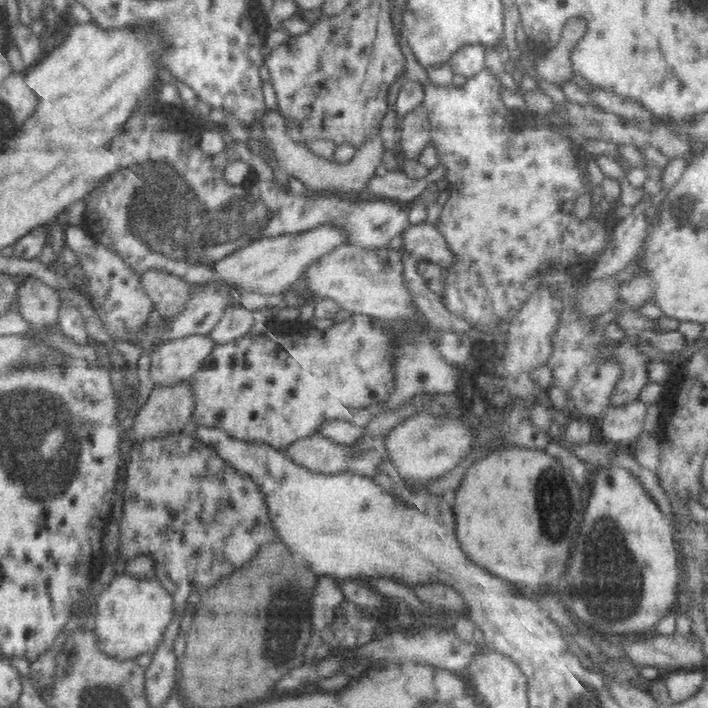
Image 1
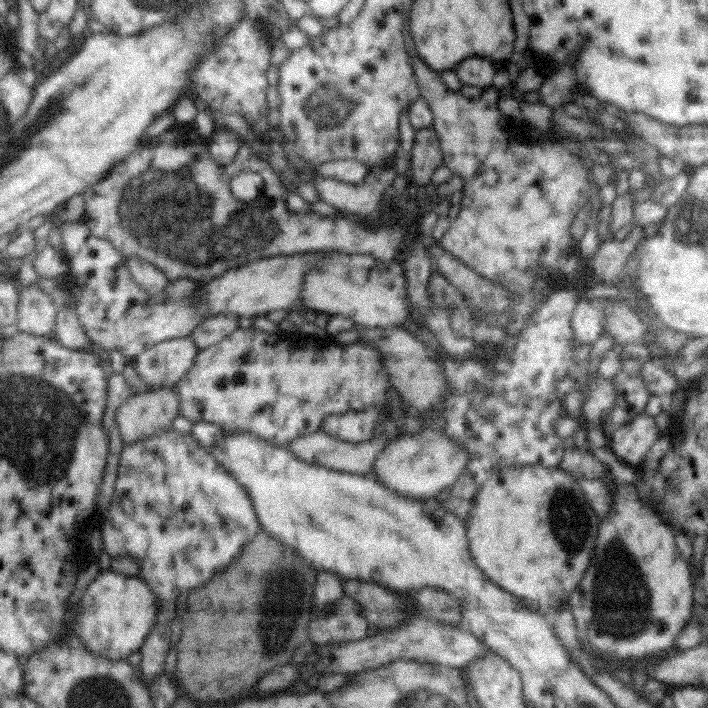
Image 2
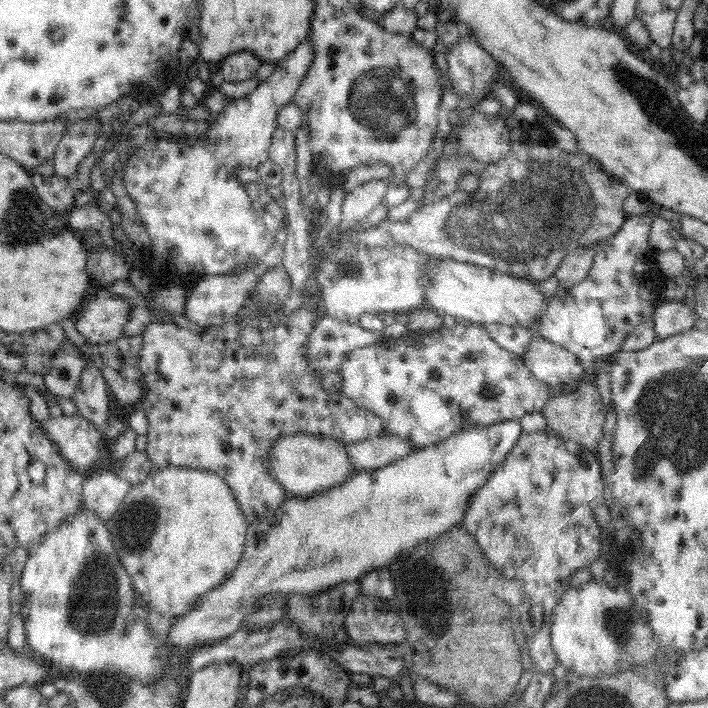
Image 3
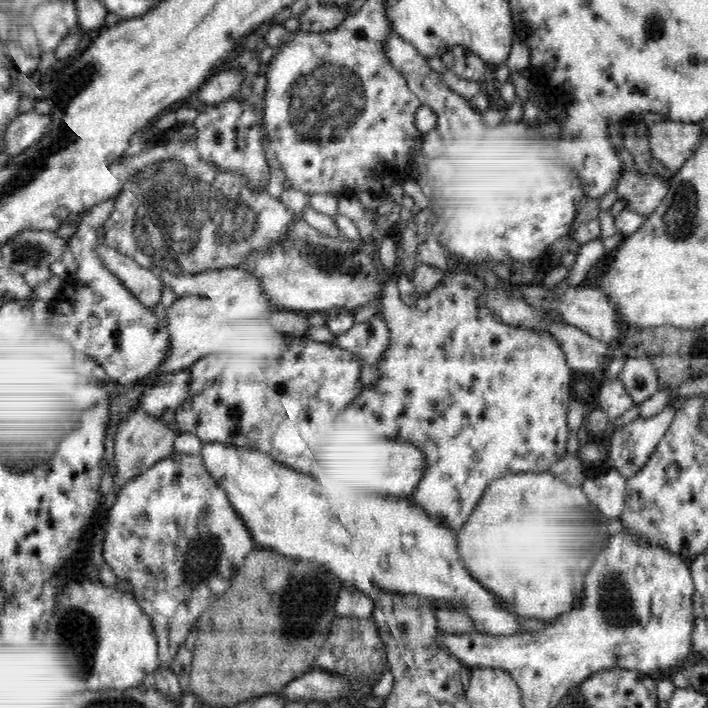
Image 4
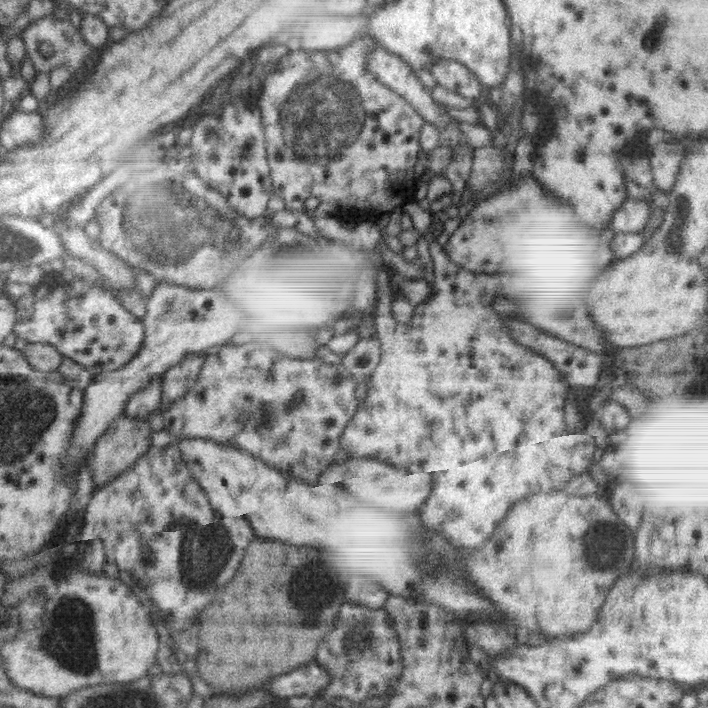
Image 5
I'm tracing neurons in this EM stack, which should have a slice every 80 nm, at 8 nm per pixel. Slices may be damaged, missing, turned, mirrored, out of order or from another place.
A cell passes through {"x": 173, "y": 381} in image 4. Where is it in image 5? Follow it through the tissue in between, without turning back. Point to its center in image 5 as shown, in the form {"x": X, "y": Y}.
{"x": 144, "y": 401}

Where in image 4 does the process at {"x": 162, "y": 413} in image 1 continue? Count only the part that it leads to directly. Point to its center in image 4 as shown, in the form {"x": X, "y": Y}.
{"x": 140, "y": 441}

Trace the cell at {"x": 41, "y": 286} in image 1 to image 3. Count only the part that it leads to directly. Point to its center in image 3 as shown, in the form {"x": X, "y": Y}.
{"x": 671, "y": 317}

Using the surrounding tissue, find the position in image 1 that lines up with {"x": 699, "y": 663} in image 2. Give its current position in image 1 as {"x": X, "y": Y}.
{"x": 690, "y": 654}

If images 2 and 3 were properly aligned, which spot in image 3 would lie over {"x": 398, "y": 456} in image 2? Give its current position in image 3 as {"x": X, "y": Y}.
{"x": 317, "y": 449}

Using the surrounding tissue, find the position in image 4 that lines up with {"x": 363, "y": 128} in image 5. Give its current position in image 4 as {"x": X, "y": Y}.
{"x": 367, "y": 115}

